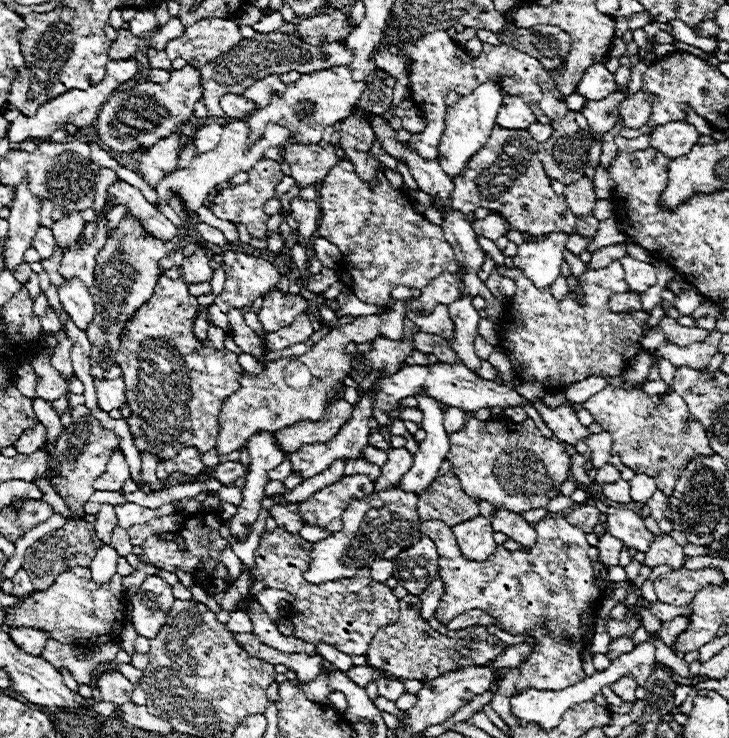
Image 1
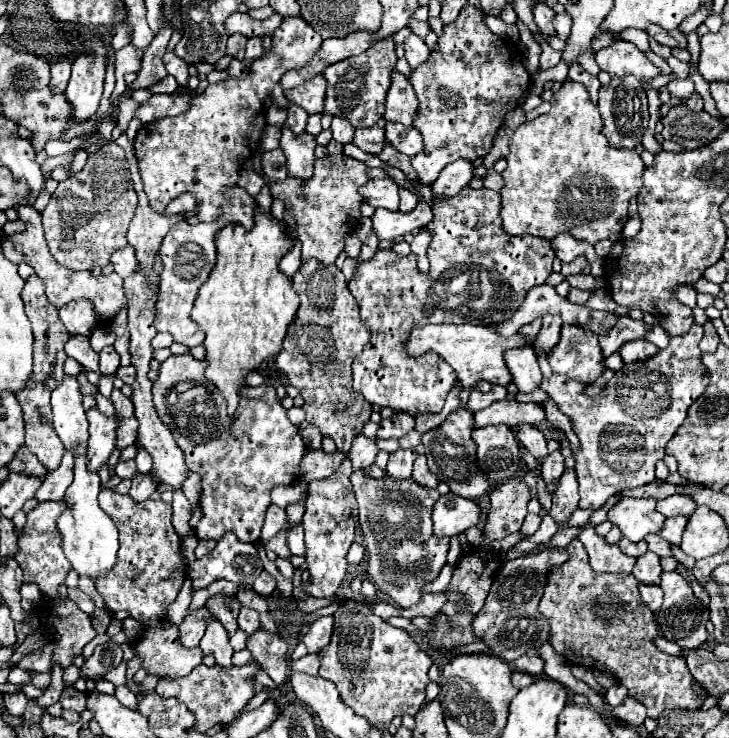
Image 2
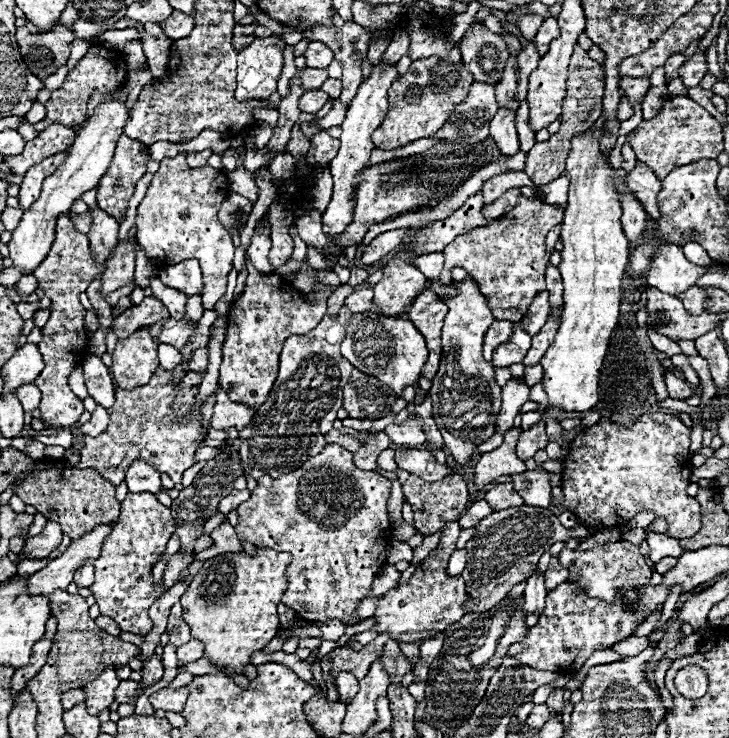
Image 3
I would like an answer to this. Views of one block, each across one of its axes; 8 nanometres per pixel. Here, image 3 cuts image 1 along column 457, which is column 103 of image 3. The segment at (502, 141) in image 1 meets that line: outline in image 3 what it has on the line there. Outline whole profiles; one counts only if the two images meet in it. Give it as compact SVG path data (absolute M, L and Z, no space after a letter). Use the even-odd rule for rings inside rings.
M120 136L118 140L118 146L116 146L116 154L114 154L114 160L108 168L108 172L102 176L100 184L98 184L98 206L108 212L112 218L116 218L116 222L122 222L124 220L124 214L126 214L126 208L128 208L128 202L136 190L136 182L144 176L146 172L146 164L148 164L148 156L144 154L144 144L138 142L138 140L132 140L128 136Z

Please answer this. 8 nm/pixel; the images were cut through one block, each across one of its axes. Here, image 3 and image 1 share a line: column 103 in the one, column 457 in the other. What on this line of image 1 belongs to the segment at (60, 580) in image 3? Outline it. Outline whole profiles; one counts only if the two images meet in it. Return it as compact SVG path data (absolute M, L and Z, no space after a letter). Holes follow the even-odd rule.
M484 516L456 524L452 528L452 534L456 538L460 552L468 556L468 560L472 562L484 562L496 550L496 542L492 538L492 522Z

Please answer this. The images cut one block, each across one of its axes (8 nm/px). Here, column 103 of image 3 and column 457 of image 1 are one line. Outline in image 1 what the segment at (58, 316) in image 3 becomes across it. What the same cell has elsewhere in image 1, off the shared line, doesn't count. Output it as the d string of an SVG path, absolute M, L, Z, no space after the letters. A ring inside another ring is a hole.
M340 160L338 164L332 166L332 170L322 180L318 194L320 194L320 208L322 208L318 236L326 238L330 244L338 246L338 250L342 254L340 270L350 274L352 294L366 304L382 306L384 310L380 310L378 314L384 314L394 306L394 298L390 296L390 292L396 286L422 290L438 274L442 274L442 272L456 274L458 272L458 264L454 260L454 250L444 240L440 226L430 224L424 218L424 214L418 214L414 210L408 194L398 190L398 188L392 188L388 178L382 172L376 174L376 184L368 184L354 172L354 164L350 160Z

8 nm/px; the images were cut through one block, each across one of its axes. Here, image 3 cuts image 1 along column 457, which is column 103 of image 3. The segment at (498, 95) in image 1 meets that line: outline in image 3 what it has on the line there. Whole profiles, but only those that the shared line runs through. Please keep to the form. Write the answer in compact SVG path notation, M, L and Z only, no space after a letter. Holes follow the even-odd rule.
M102 102L96 106L94 116L88 120L88 124L82 128L82 132L76 136L74 144L70 146L70 154L66 162L44 180L40 198L22 214L22 220L18 228L12 232L12 240L8 242L12 268L22 270L22 274L32 274L34 268L44 260L44 256L50 252L50 246L54 242L54 226L56 218L60 214L68 214L70 206L88 190L96 188L104 172L108 170L108 164L112 162L114 148L118 138L124 134L124 126L128 122L128 110L120 102Z

